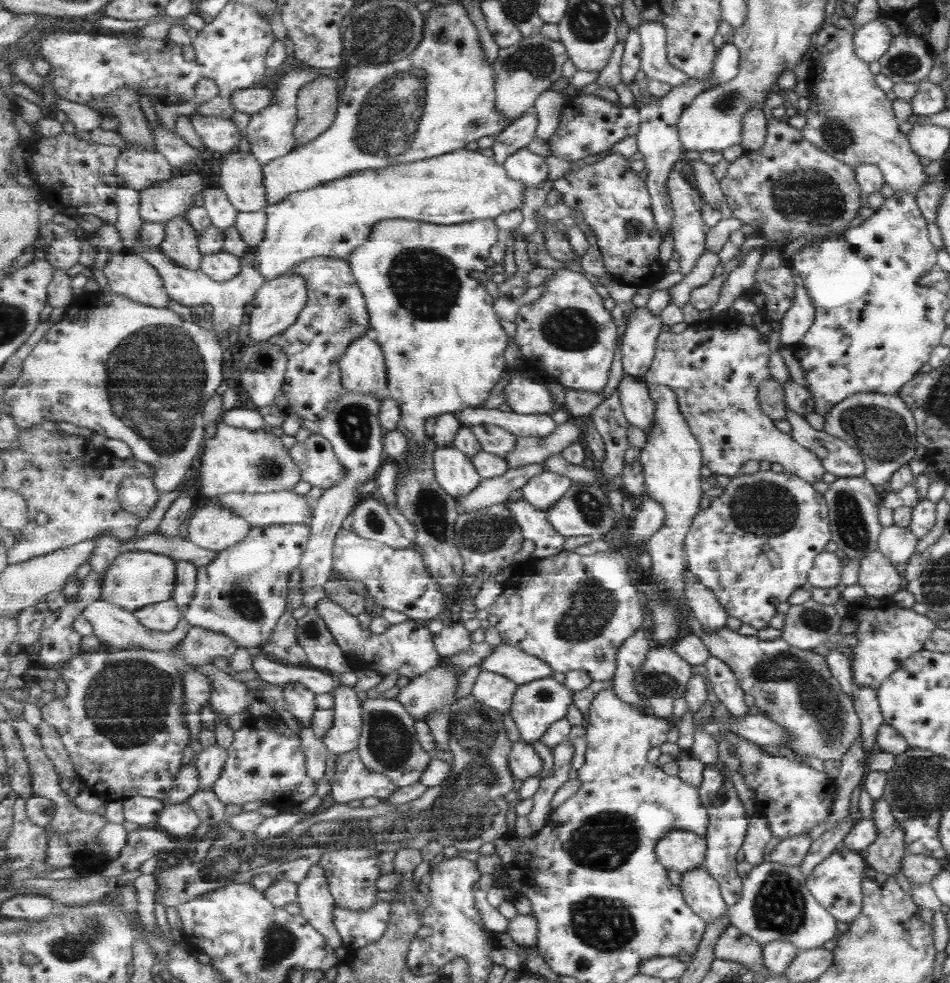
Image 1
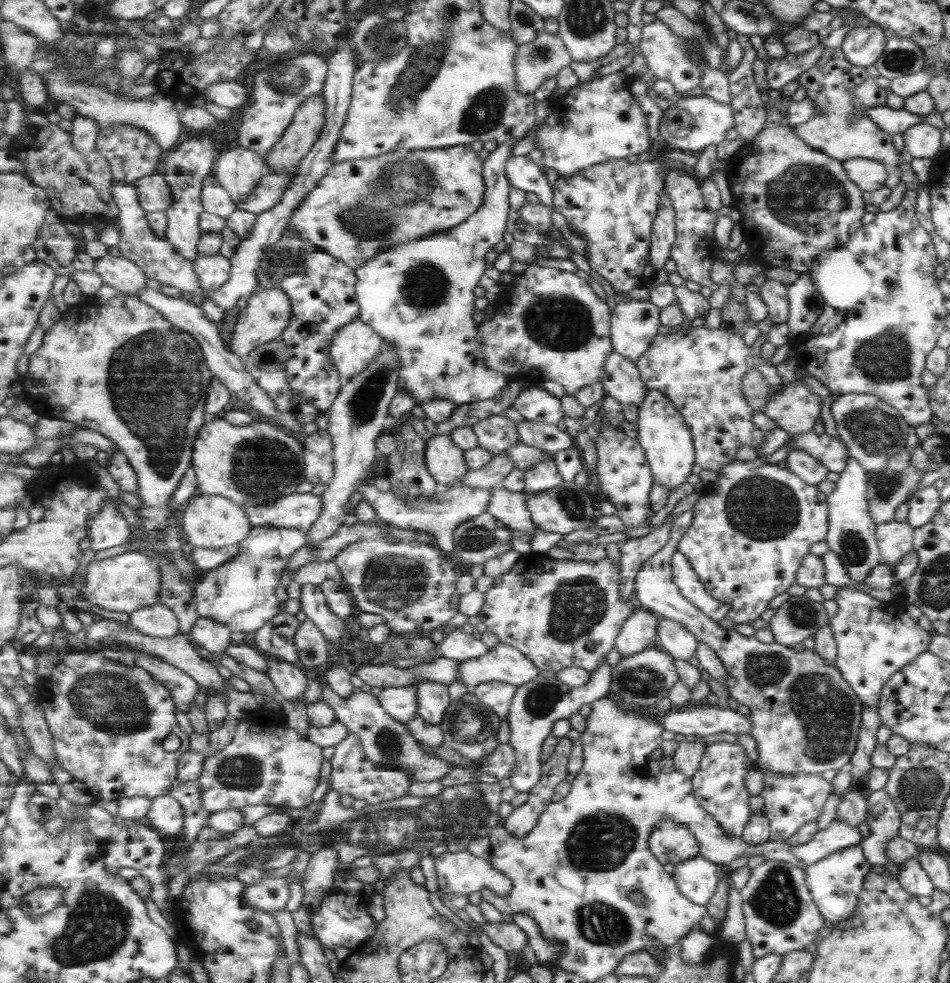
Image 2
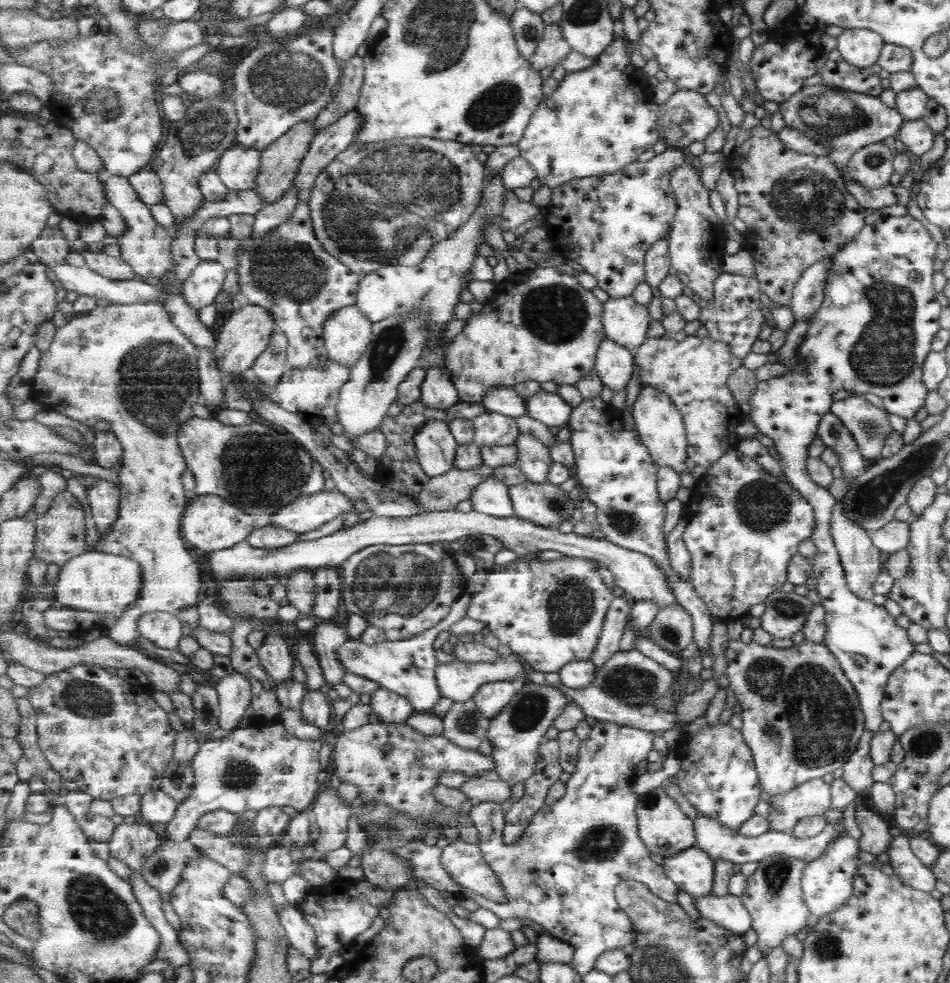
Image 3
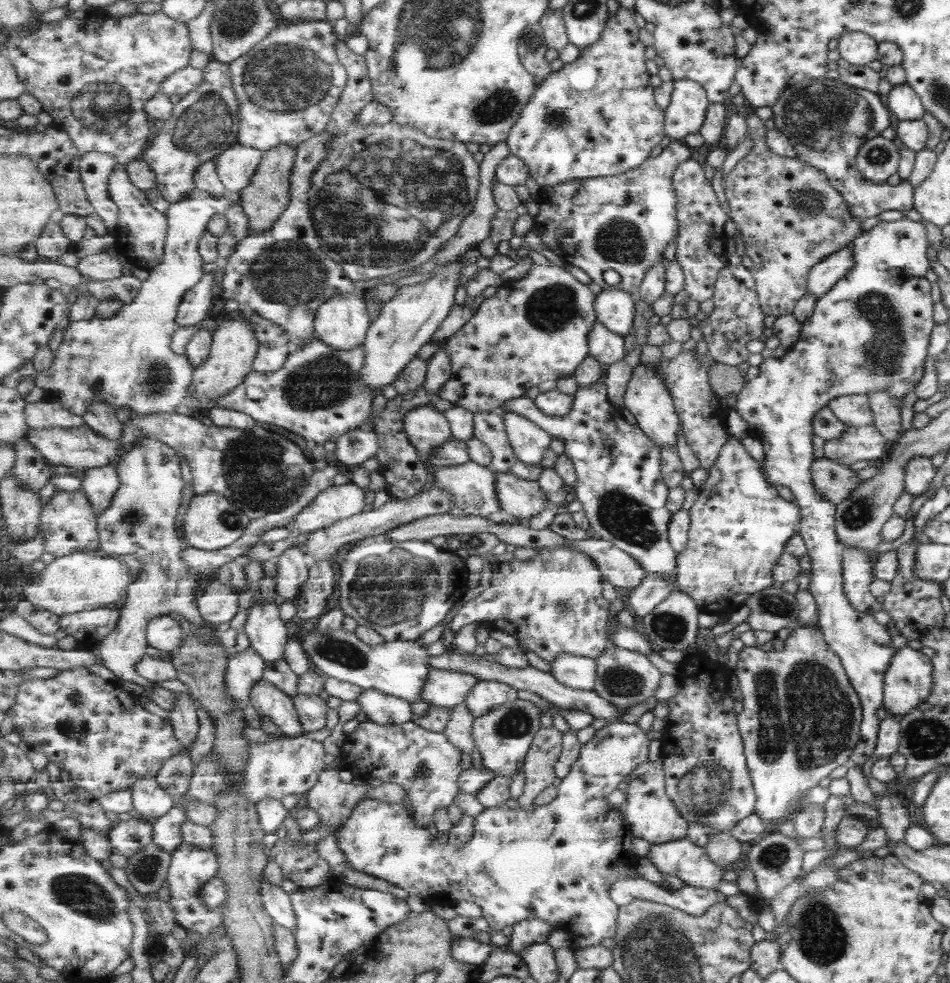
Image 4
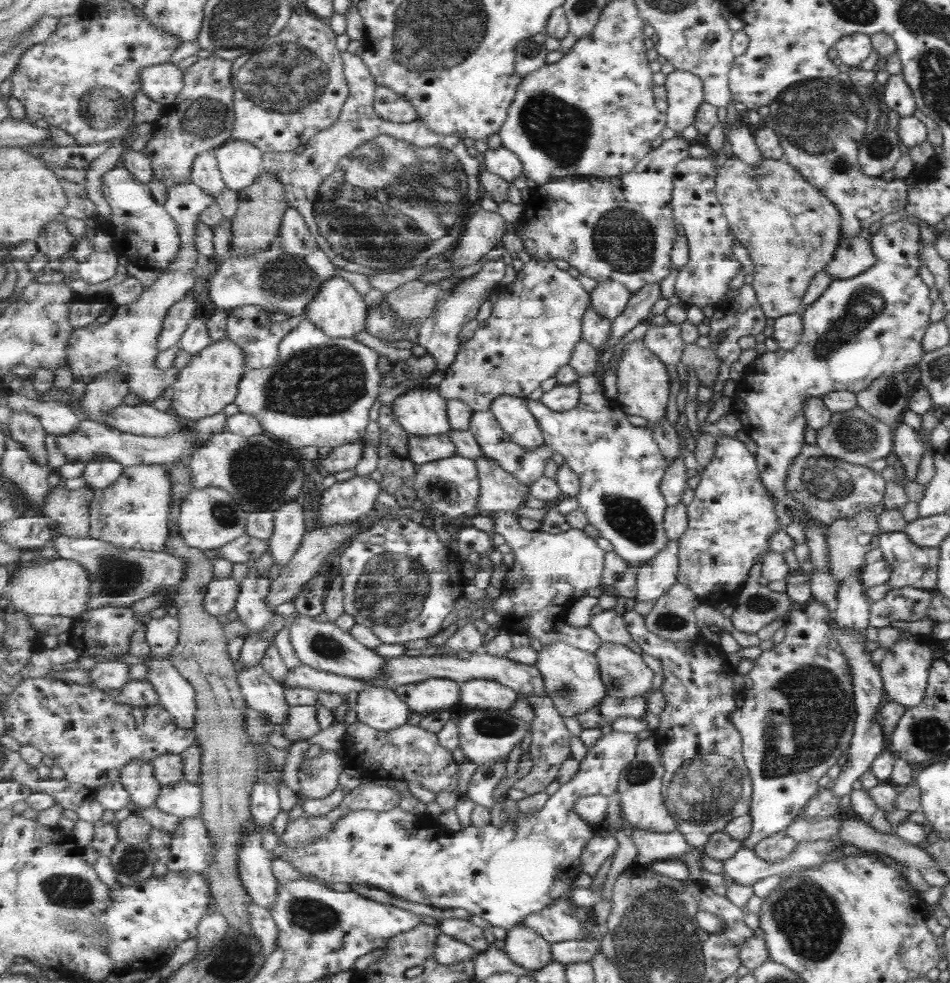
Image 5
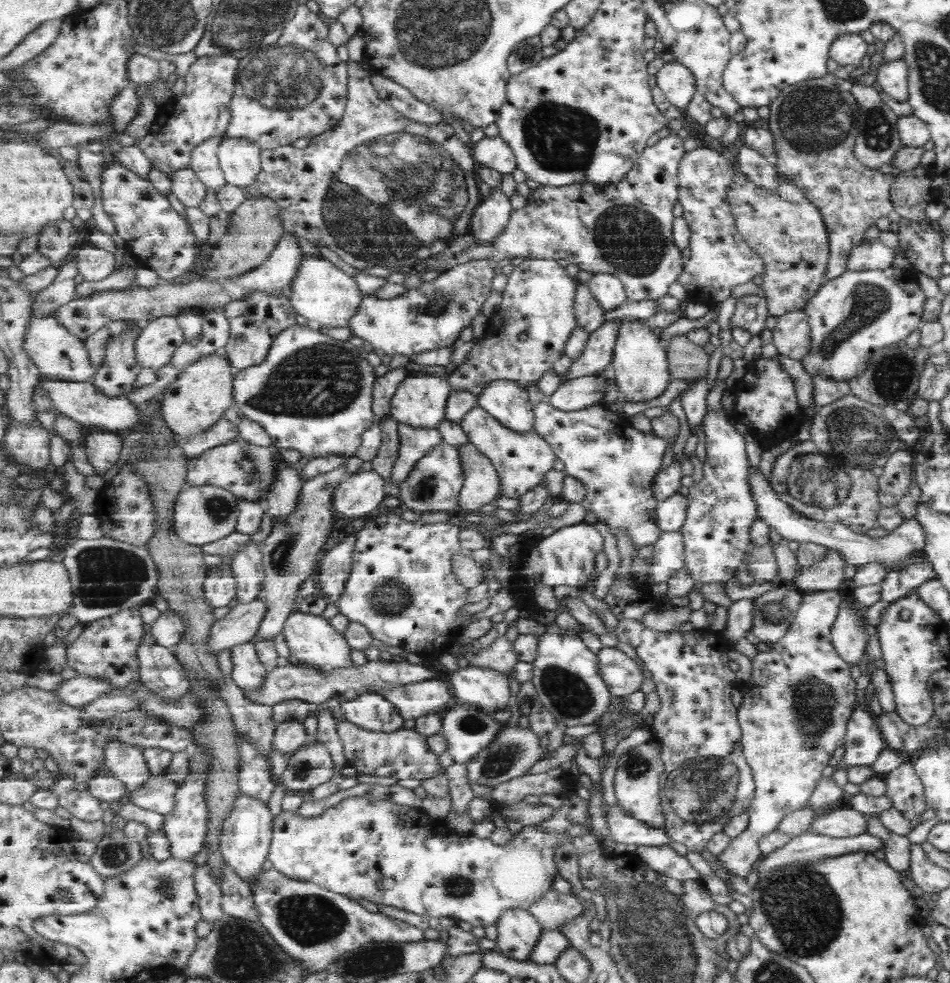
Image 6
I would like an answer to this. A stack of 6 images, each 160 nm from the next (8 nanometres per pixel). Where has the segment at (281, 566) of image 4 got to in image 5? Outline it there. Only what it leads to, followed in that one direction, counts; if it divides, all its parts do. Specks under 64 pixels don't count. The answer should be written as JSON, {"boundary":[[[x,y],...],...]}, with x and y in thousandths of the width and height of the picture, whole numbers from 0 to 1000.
{"boundary":[[[316,509],[301,511],[288,522],[289,541],[284,547],[284,560],[288,570],[297,578],[305,574],[305,570],[318,554],[323,535],[321,535],[320,519]]]}

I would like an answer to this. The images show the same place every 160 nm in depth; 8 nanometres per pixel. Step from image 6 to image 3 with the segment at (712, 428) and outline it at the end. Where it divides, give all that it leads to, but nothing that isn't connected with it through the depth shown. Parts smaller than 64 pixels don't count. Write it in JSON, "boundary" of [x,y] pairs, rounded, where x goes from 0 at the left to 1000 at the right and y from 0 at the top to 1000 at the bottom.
{"boundary":[[[776,457],[768,458],[753,472],[753,474],[735,480],[736,489],[729,497],[727,508],[723,511],[721,525],[725,529],[721,539],[720,550],[728,564],[728,579],[726,592],[731,595],[733,603],[743,612],[749,625],[758,631],[782,629],[791,621],[793,614],[801,614],[807,606],[822,598],[826,592],[826,576],[831,576],[833,568],[839,563],[839,553],[843,549],[852,548],[857,543],[859,525],[856,515],[853,514],[828,489],[825,484],[812,484],[799,470],[784,464]]]}

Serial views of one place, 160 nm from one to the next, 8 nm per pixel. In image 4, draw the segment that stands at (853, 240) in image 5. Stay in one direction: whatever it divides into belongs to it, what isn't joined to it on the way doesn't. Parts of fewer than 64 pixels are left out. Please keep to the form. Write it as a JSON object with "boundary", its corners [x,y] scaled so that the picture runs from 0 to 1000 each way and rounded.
{"boundary":[[[897,248],[872,258],[860,270],[852,275],[848,297],[858,305],[862,305],[866,298],[887,283],[897,272]]]}

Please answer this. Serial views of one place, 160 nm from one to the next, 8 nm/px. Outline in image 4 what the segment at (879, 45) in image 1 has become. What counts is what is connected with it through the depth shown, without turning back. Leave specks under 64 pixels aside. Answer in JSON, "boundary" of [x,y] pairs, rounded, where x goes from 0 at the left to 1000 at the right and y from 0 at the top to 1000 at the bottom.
{"boundary":[[[894,33],[883,37],[880,50],[885,60],[900,67],[915,65],[923,57],[923,44],[906,33]]]}

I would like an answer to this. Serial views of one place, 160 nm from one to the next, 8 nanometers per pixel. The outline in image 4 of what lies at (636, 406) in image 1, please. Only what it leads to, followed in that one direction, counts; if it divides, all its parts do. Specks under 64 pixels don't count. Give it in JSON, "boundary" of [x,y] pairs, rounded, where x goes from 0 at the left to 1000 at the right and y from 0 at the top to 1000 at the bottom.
{"boundary":[[[625,328],[625,334],[621,335],[621,361],[625,362],[634,371],[645,371],[646,368],[659,364],[659,352],[657,343],[641,336],[634,328]]]}

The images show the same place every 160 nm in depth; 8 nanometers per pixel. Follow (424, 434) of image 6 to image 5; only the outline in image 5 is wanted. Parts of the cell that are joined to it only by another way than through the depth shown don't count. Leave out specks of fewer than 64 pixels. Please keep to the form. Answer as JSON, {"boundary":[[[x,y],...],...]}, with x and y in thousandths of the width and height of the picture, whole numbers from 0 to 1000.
{"boundary":[[[472,442],[452,445],[429,443],[432,464],[439,476],[449,470],[481,464],[481,455]]]}

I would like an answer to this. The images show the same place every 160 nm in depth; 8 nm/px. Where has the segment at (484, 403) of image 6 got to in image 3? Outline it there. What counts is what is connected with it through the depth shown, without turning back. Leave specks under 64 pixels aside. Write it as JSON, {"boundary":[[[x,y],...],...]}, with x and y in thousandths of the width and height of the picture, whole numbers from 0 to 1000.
{"boundary":[[[547,442],[544,452],[546,470],[544,474],[554,483],[557,489],[573,491],[578,488],[580,474],[583,468],[579,464],[578,455],[559,442]]]}

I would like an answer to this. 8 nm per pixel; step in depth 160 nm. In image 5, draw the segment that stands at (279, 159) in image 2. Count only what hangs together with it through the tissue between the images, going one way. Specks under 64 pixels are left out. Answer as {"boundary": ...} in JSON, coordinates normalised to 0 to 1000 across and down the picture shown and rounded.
{"boundary":[[[278,174],[268,188],[256,192],[252,196],[252,210],[248,219],[244,222],[244,254],[242,259],[266,258],[274,254],[281,254],[285,247],[295,240],[301,214],[304,211],[301,204],[301,191],[294,179]]]}

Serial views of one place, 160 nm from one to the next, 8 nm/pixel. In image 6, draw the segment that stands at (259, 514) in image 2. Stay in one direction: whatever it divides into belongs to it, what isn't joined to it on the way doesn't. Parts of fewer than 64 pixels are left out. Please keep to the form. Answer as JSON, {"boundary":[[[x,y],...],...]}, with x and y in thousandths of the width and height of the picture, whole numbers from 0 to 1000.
{"boundary":[[[377,478],[367,482],[353,499],[351,519],[361,527],[384,527],[403,515],[406,504],[406,487],[402,482]]]}

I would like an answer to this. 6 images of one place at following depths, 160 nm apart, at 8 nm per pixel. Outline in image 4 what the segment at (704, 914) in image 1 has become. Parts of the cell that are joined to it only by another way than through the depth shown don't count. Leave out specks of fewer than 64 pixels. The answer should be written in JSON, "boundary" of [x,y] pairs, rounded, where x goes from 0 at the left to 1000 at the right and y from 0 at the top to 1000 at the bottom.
{"boundary":[[[723,851],[685,860],[680,873],[696,889],[713,891],[732,903],[756,904],[763,891],[763,885],[749,877],[743,862],[732,860]]]}

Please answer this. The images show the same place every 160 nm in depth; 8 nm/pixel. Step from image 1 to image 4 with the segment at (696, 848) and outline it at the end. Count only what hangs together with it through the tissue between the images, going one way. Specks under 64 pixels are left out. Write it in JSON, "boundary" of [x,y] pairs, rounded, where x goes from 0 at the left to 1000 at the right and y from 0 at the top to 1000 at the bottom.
{"boundary":[[[697,772],[672,777],[662,789],[660,812],[655,821],[662,836],[664,848],[680,855],[685,860],[700,859],[723,851],[725,832],[719,832],[709,813],[701,807],[701,782]]]}

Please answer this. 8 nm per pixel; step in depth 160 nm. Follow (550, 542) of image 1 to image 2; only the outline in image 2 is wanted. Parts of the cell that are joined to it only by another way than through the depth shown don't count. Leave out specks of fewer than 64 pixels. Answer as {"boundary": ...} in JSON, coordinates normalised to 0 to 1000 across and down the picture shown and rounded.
{"boundary":[[[529,492],[518,496],[515,522],[536,535],[538,539],[562,545],[566,538],[561,532],[561,522],[555,517],[555,502],[540,501]]]}

